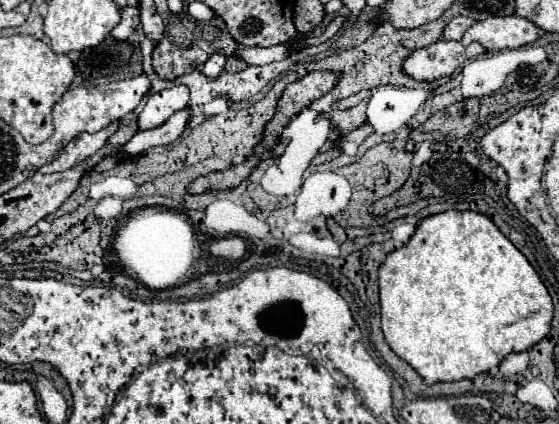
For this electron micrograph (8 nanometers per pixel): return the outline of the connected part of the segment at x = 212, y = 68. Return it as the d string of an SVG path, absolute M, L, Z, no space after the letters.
M215 53L213 57L209 57L209 61L203 65L203 73L209 77L209 79L217 79L221 73L223 73L223 67L225 67L225 57L221 57L219 53Z

